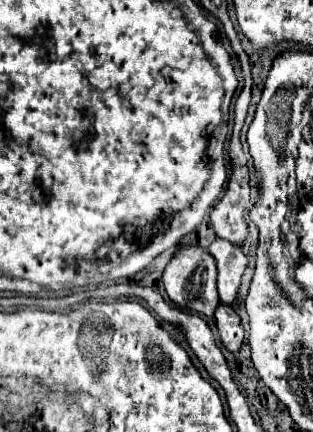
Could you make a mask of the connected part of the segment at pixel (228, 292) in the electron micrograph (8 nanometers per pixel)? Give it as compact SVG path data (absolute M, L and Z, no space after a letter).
M219 237L207 249L215 257L217 269L219 269L219 277L217 277L219 299L223 303L233 303L249 259L243 253L241 245L227 243L225 239L219 239Z

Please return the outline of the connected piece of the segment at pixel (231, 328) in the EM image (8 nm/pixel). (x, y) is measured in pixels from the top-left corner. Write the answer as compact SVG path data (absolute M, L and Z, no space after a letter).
M219 305L215 311L215 321L217 321L217 329L223 345L229 351L239 351L245 337L245 329L241 327L241 317L235 313L235 309Z

